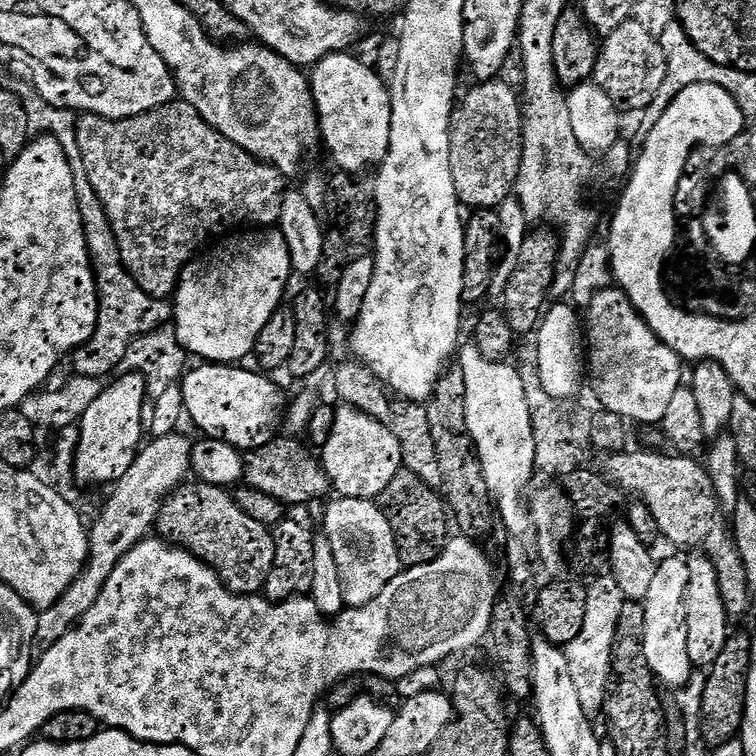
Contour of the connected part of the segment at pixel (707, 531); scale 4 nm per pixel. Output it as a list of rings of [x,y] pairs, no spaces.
[[[625,450],[607,457],[603,471],[606,473],[608,480],[616,484],[624,492],[631,494],[633,497],[643,500],[644,504],[654,514],[654,522],[658,522],[658,530],[663,539],[668,539],[670,543],[677,544],[680,548],[692,548],[695,544],[704,544],[716,532],[716,552],[714,551],[714,563],[716,566],[716,577],[718,586],[722,594],[724,609],[728,612],[729,617],[744,616],[748,612],[748,607],[752,604],[753,589],[748,587],[746,582],[746,569],[742,567],[742,558],[736,549],[736,543],[732,540],[732,534],[729,525],[726,523],[725,513],[722,511],[714,482],[710,482],[710,474],[703,463],[700,464],[688,454],[671,454],[672,456],[663,456],[660,450],[650,450],[654,452],[632,452]]]

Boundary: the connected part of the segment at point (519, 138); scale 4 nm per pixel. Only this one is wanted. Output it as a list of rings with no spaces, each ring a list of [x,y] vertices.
[[[480,82],[468,92],[468,97],[452,113],[450,129],[450,170],[455,196],[470,210],[494,210],[511,199],[520,170],[524,150],[524,117],[518,103],[518,92],[501,82]]]

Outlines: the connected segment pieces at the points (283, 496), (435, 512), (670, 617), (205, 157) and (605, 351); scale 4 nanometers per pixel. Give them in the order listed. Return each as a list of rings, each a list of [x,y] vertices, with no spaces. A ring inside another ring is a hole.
[[[275,438],[261,449],[247,453],[244,461],[244,480],[247,487],[258,490],[262,494],[270,494],[270,498],[278,498],[285,506],[312,506],[315,500],[332,492],[332,483],[323,463],[312,457],[313,449],[307,443],[299,444],[299,439],[282,440]]]
[[[401,470],[386,486],[386,490],[378,498],[380,509],[390,522],[390,530],[394,530],[394,538],[398,546],[400,562],[404,568],[422,566],[426,562],[434,562],[450,539],[450,513],[444,497],[437,489],[430,487],[418,474]],[[420,544],[432,544],[432,549],[420,548]]]
[[[683,555],[680,556],[668,556],[657,563],[650,590],[642,602],[646,614],[644,627],[646,662],[650,662],[650,670],[657,681],[661,685],[669,684],[672,690],[687,684],[694,676],[690,654],[686,654],[686,622],[684,621],[684,599],[686,586],[690,586],[690,566],[687,559]]]
[[[163,104],[129,120],[107,120],[104,116],[84,114],[76,122],[76,141],[90,183],[116,235],[121,263],[137,286],[156,299],[168,300],[175,293],[182,270],[205,245],[223,237],[224,228],[240,230],[245,226],[259,226],[268,230],[279,225],[286,177],[273,164],[256,159],[211,128],[188,104]]]
[[[616,286],[597,291],[586,309],[586,376],[589,381],[592,379],[592,392],[600,399],[603,411],[618,414],[629,422],[659,425],[666,418],[674,394],[682,387],[680,364],[682,357],[650,330],[625,292]]]

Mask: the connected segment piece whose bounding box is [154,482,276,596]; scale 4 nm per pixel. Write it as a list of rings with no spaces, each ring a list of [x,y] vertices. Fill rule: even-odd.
[[[188,482],[177,488],[160,507],[154,532],[159,539],[167,540],[177,548],[184,548],[191,556],[197,556],[203,564],[209,564],[220,575],[224,585],[238,596],[259,593],[274,566],[276,542],[273,533],[262,522],[254,522],[254,518],[246,515],[236,505],[236,497],[231,491],[216,488],[213,484]]]

